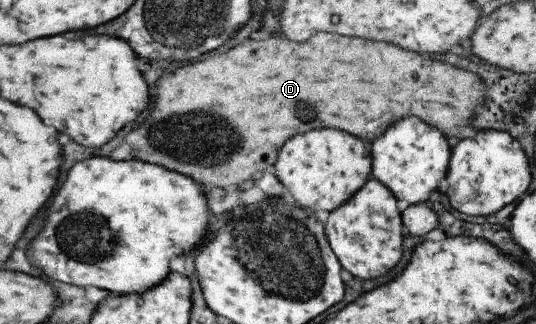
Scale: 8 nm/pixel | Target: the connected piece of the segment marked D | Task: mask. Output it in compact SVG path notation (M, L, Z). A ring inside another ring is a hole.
M316 32L307 42L289 42L287 38L271 36L267 40L241 42L227 52L207 54L199 62L163 72L155 82L155 96L149 112L137 122L137 128L125 136L125 142L133 146L133 159L181 172L203 183L207 190L227 189L269 170L277 160L279 148L305 130L329 126L359 136L361 140L373 140L387 128L387 124L411 114L437 130L447 132L453 126L469 122L481 96L483 86L475 74L443 62L425 60L419 54L401 50L393 44L325 32ZM217 144L225 144L227 148L221 150L227 152L209 150Z

